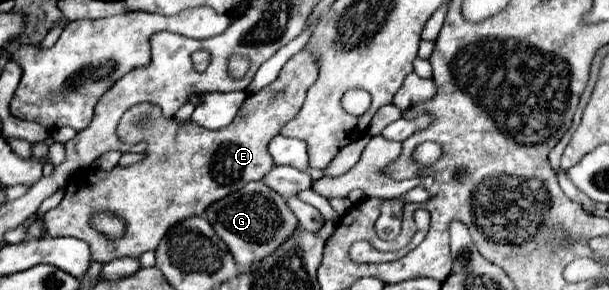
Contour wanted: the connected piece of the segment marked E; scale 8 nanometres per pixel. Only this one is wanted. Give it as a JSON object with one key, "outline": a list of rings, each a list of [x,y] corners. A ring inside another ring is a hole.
{"outline":[[[302,49],[282,67],[276,81],[258,93],[248,95],[236,119],[218,131],[196,127],[192,121],[180,125],[174,119],[168,119],[168,123],[164,123],[164,119],[160,119],[160,111],[156,111],[156,107],[148,107],[148,103],[134,107],[132,115],[134,111],[148,111],[150,117],[146,159],[130,167],[116,165],[110,171],[80,169],[74,173],[64,189],[60,205],[50,209],[42,219],[46,233],[84,239],[90,245],[92,261],[100,263],[120,257],[140,257],[146,251],[154,251],[176,223],[202,215],[212,203],[242,189],[246,183],[264,179],[264,175],[274,167],[274,159],[268,153],[270,139],[276,137],[280,127],[300,111],[306,91],[316,77],[316,59],[310,51]],[[102,211],[116,215],[130,225],[124,231],[124,237],[108,239],[100,231],[92,229],[90,217]]]}

